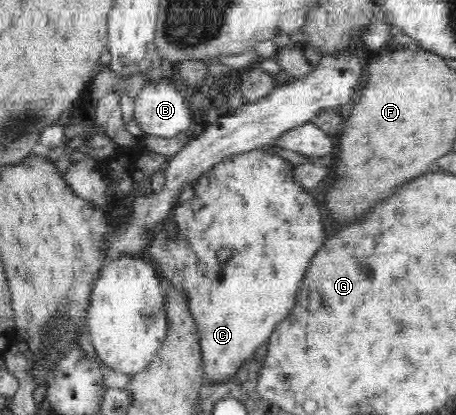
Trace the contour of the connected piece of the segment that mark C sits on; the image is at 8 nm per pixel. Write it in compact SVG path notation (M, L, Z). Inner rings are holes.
M261 149L244 151L224 158L221 163L213 165L206 173L203 173L196 181L191 183L190 186L195 189L194 197L190 200L179 202L172 213L171 223L174 224L174 231L169 233L166 228L163 228L154 236L152 243L150 243L144 253L145 258L150 259L152 266L154 266L158 281L161 284L167 282L173 283L173 285L183 285L189 295L190 311L195 319L199 335L204 387L222 387L226 383L232 383L234 377L241 371L241 367L248 359L254 357L254 351L260 345L268 342L277 323L282 321L288 315L288 312L292 310L294 297L304 276L304 271L308 266L308 261L310 261L318 247L322 245L322 241L324 241L324 225L322 225L322 219L320 219L320 208L318 208L314 198L292 182L290 166L283 159L277 158L275 155L264 152ZM220 249L230 249L230 259L226 263L218 261Z

